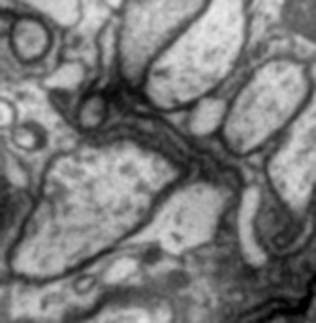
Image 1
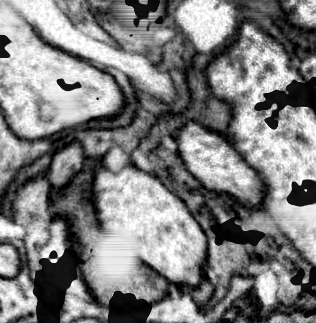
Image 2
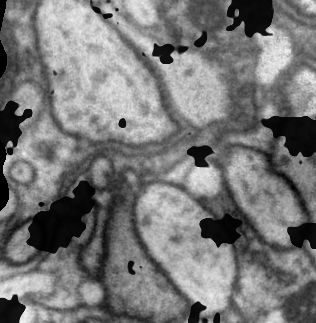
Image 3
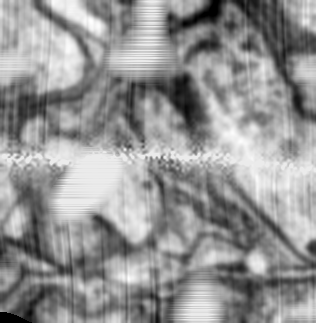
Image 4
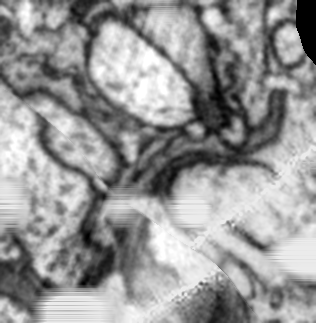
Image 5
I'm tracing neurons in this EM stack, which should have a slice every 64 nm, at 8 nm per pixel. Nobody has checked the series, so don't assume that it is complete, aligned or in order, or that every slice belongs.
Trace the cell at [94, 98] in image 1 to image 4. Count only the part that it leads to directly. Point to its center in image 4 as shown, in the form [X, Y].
[32, 130]

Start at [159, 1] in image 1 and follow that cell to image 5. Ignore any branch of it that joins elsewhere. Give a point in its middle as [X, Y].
[177, 32]

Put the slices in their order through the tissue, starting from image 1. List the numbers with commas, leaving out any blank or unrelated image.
1, 3, 5, 2, 4

